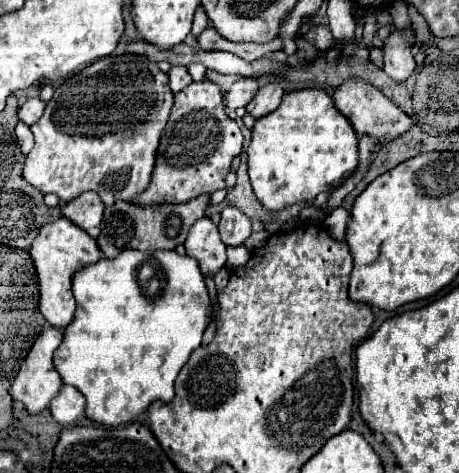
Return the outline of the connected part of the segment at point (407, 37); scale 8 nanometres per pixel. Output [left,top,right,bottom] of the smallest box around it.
[383,30,415,82]

